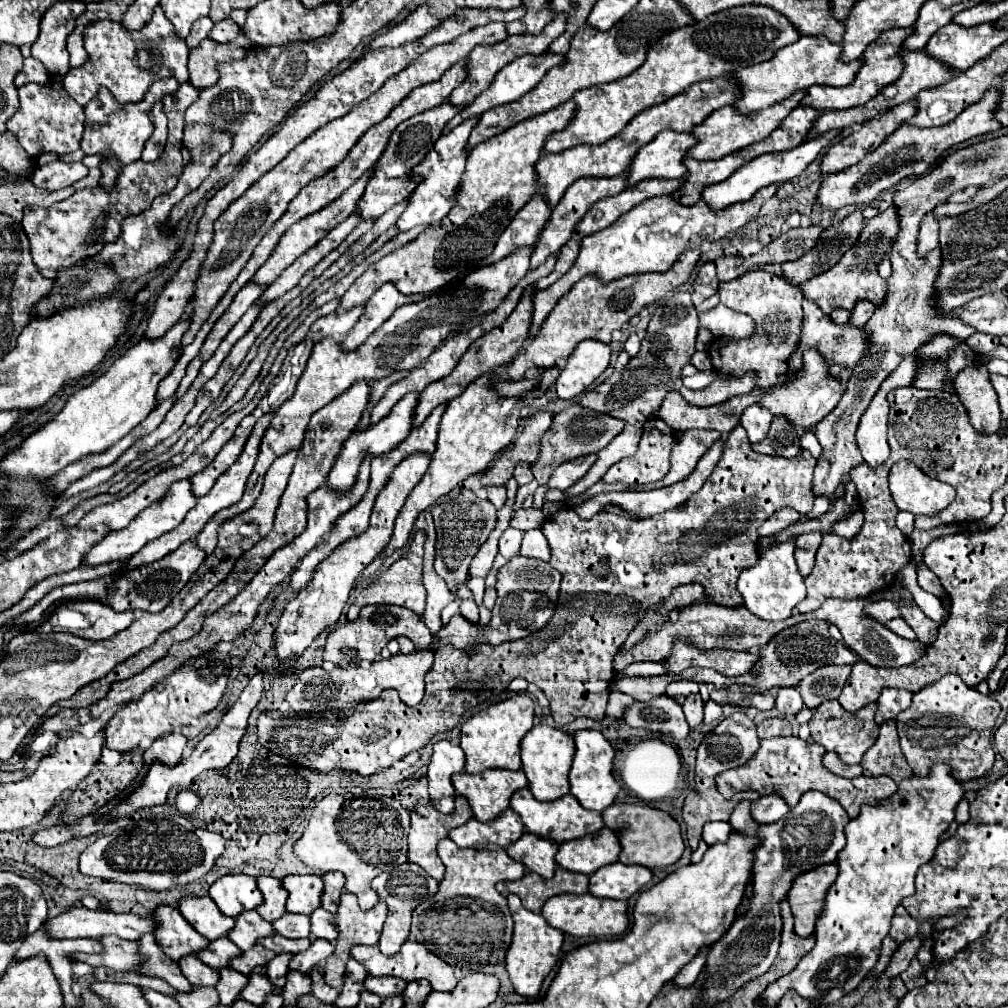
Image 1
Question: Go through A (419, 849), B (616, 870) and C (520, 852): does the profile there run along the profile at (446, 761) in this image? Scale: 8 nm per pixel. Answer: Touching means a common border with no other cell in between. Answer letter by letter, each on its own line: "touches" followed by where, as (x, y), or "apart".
A: touches (443, 812)
B: apart
C: apart

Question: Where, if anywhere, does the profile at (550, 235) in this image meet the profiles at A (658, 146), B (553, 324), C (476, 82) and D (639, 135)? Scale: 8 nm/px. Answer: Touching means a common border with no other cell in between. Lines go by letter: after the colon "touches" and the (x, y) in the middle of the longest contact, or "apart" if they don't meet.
A: touches (626, 177)
B: apart
C: apart
D: touches (588, 176)

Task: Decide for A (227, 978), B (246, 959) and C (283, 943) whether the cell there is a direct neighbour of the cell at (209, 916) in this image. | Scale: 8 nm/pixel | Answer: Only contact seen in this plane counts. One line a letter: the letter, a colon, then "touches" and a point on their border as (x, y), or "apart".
A: apart
B: apart
C: apart

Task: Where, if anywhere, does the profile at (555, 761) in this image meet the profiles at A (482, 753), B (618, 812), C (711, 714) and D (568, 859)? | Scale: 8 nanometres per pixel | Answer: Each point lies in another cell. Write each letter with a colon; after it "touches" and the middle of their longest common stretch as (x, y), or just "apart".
A: touches (520, 746)
B: apart
C: apart
D: apart

